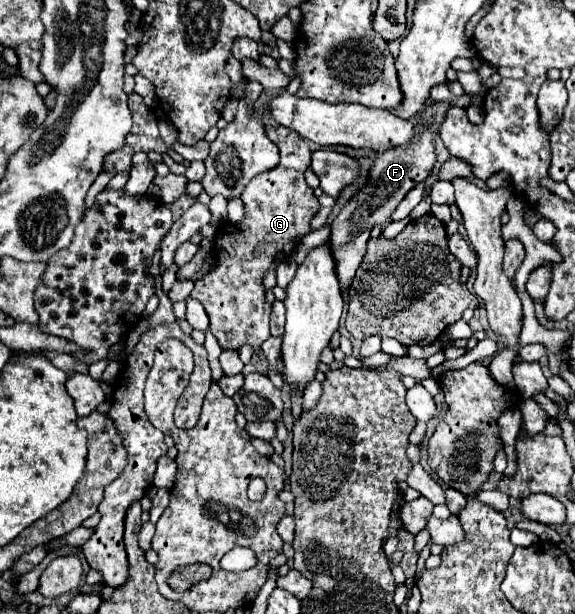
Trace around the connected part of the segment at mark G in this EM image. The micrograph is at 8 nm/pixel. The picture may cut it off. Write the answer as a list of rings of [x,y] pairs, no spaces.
[[[263,119],[265,125],[265,135],[277,145],[281,161],[275,169],[267,171],[265,175],[257,175],[257,179],[253,179],[241,199],[245,203],[245,219],[241,223],[223,223],[217,233],[215,233],[215,243],[213,243],[213,255],[219,261],[219,265],[209,271],[203,279],[199,279],[195,283],[195,289],[191,293],[191,297],[195,297],[207,311],[209,321],[211,321],[211,333],[217,337],[219,345],[223,349],[239,349],[241,345],[251,345],[255,351],[261,349],[261,343],[265,339],[269,339],[269,315],[271,315],[271,305],[265,299],[265,287],[261,283],[263,275],[267,269],[277,267],[281,261],[285,261],[293,249],[297,247],[297,243],[301,241],[301,237],[305,237],[309,233],[309,221],[311,217],[317,213],[319,201],[313,193],[313,189],[309,189],[305,185],[305,169],[311,163],[311,149],[309,145],[295,133],[295,131],[285,131],[285,127],[277,127],[277,123]]]

